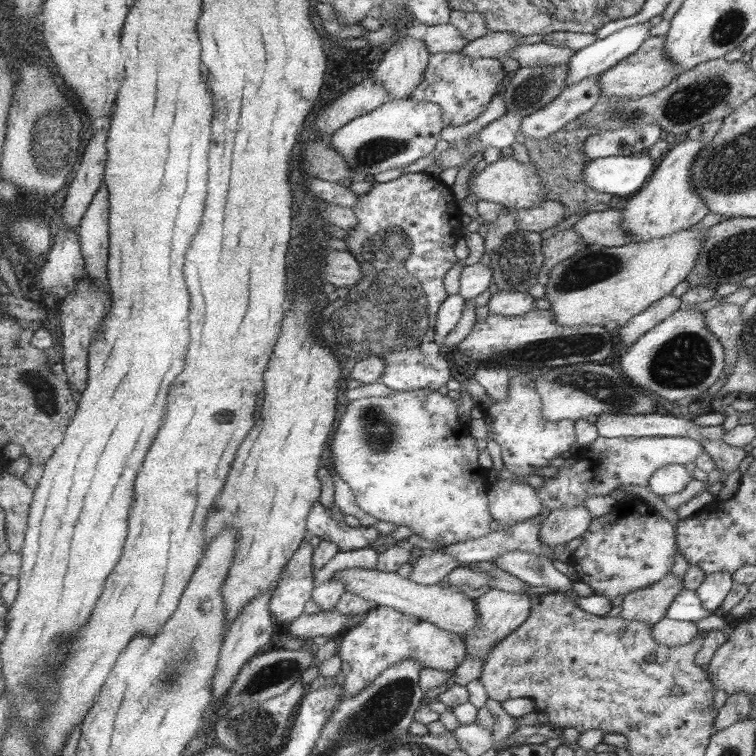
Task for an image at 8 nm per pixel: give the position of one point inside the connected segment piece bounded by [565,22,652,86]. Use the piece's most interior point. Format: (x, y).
(603, 54)

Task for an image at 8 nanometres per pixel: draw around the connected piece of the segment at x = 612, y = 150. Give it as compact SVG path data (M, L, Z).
M657 122L598 131L586 137L583 154L586 161L610 156L628 156L649 148L663 137L664 131Z

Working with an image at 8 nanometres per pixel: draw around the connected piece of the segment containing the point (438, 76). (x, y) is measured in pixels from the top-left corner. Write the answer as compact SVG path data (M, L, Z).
M459 52L431 54L425 77L411 96L415 101L438 105L445 127L465 125L480 117L498 93L508 76L502 64L503 59L498 57L469 58Z

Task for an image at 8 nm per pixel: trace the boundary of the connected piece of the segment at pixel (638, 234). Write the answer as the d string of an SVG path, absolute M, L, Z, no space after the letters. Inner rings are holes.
M687 138L680 141L658 160L654 173L645 187L621 201L625 230L635 237L636 243L670 237L698 224L709 213L709 207L706 206L704 198L701 198L693 184L693 164L704 148L705 142L702 141Z

